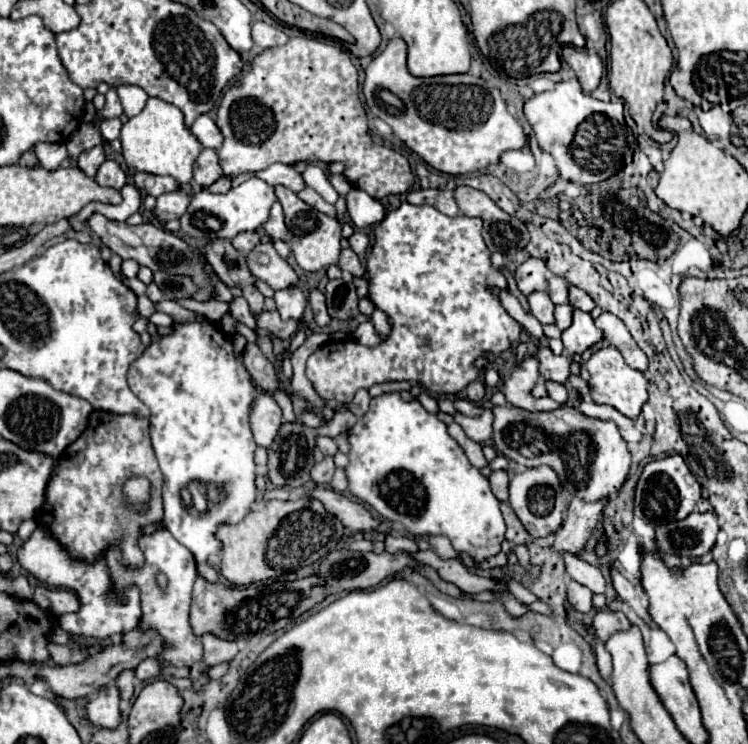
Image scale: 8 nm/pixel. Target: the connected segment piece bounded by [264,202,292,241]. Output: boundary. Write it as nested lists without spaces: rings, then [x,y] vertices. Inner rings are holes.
[[[276,202],[270,210],[270,218],[268,222],[264,224],[264,230],[266,234],[272,238],[272,240],[289,241],[292,238],[292,233],[286,228],[284,224],[284,214],[282,214],[282,206]]]

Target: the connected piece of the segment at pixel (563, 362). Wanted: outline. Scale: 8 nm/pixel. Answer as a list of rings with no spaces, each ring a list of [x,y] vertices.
[[[542,348],[538,352],[538,358],[540,358],[540,374],[546,380],[566,384],[566,380],[570,376],[570,364],[572,364],[570,356],[566,356],[566,354],[556,356],[550,348]]]

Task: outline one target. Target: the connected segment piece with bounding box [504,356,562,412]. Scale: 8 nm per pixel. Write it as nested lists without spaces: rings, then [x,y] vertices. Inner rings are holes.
[[[528,356],[522,364],[518,364],[512,370],[510,378],[504,382],[504,396],[506,396],[506,400],[512,406],[518,406],[518,408],[528,410],[528,412],[550,412],[550,410],[556,410],[558,406],[562,406],[562,404],[558,404],[554,400],[538,400],[538,398],[533,397],[531,390],[534,388],[534,384],[536,384],[536,380],[538,380],[538,358],[536,356]]]

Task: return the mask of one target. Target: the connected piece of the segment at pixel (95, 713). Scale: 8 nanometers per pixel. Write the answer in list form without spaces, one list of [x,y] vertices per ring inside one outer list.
[[[116,686],[100,688],[98,696],[88,702],[88,720],[94,726],[116,728],[120,724],[120,690]]]

